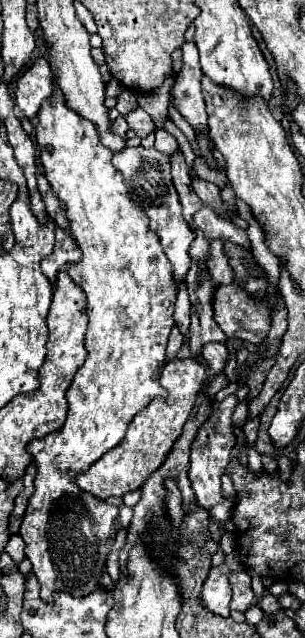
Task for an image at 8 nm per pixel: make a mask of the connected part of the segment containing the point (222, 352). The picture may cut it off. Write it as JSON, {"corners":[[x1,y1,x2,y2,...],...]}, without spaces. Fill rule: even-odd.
{"corners":[[209,343,201,351,205,359,208,371,211,374,218,374,224,371,225,362,228,357,228,350,224,343]]}

